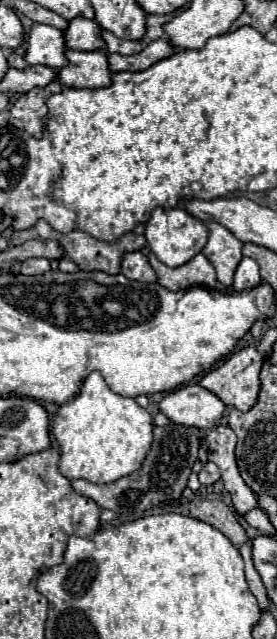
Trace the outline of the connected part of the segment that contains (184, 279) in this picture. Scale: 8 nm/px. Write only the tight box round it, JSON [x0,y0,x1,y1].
[148,254,216,292]

